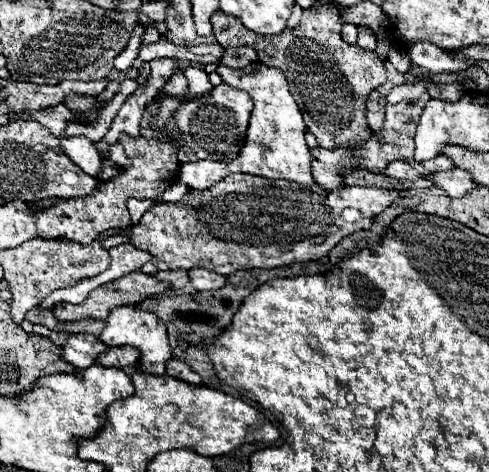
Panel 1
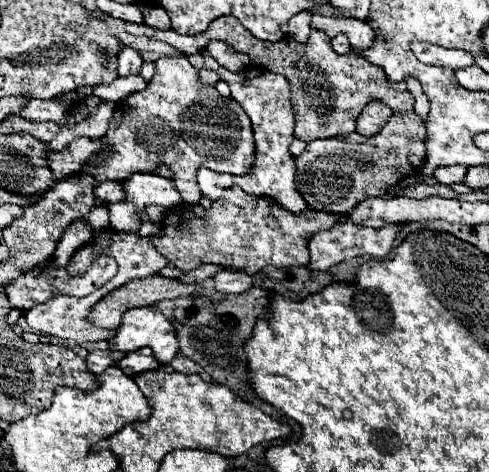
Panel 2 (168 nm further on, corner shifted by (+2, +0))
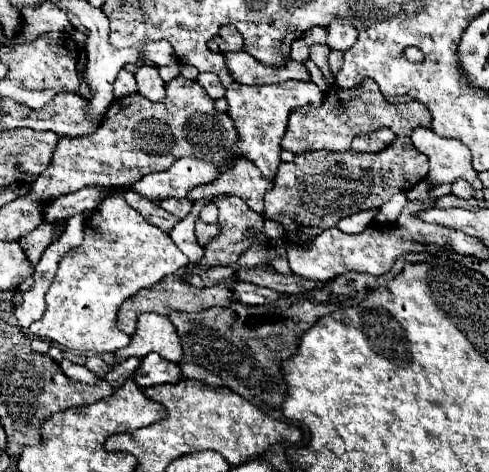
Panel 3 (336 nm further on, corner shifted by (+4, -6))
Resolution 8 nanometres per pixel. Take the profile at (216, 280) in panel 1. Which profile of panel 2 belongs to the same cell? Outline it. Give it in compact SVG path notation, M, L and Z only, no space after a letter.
M220 270L212 276L214 280L214 288L222 294L238 294L238 292L246 292L254 278L246 276L242 272L230 272L230 270Z

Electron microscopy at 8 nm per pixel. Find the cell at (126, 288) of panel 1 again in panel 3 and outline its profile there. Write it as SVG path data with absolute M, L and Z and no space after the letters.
M182 268L182 270L166 276L164 280L160 280L156 286L144 288L136 296L128 298L128 302L124 302L124 306L118 312L118 328L132 336L136 332L138 316L144 314L144 312L158 312L158 314L170 314L170 312L200 312L200 310L208 310L208 308L214 308L214 306L228 306L230 302L234 302L234 292L226 284L210 286L210 288L194 288L194 286L190 286L186 282L186 272Z

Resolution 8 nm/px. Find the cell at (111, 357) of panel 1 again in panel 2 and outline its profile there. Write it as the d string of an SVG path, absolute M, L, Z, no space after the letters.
M138 348L134 352L128 352L122 360L118 360L116 366L122 368L122 372L128 376L136 376L146 370L156 370L158 362L154 360L150 348Z

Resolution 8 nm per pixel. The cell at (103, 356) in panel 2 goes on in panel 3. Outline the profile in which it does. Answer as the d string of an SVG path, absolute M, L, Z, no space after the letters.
M128 358L124 362L120 362L120 366L114 366L108 374L106 374L106 382L112 388L120 388L124 386L126 380L130 380L134 376L134 372L140 368L140 358Z

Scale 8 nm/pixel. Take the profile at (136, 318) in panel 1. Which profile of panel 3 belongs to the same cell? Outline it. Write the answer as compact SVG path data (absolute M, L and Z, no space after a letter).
M156 312L140 314L138 330L132 336L130 346L114 352L114 356L118 362L122 362L130 356L144 358L150 352L158 352L172 362L180 362L182 358L182 346L174 324L168 320L168 316Z

